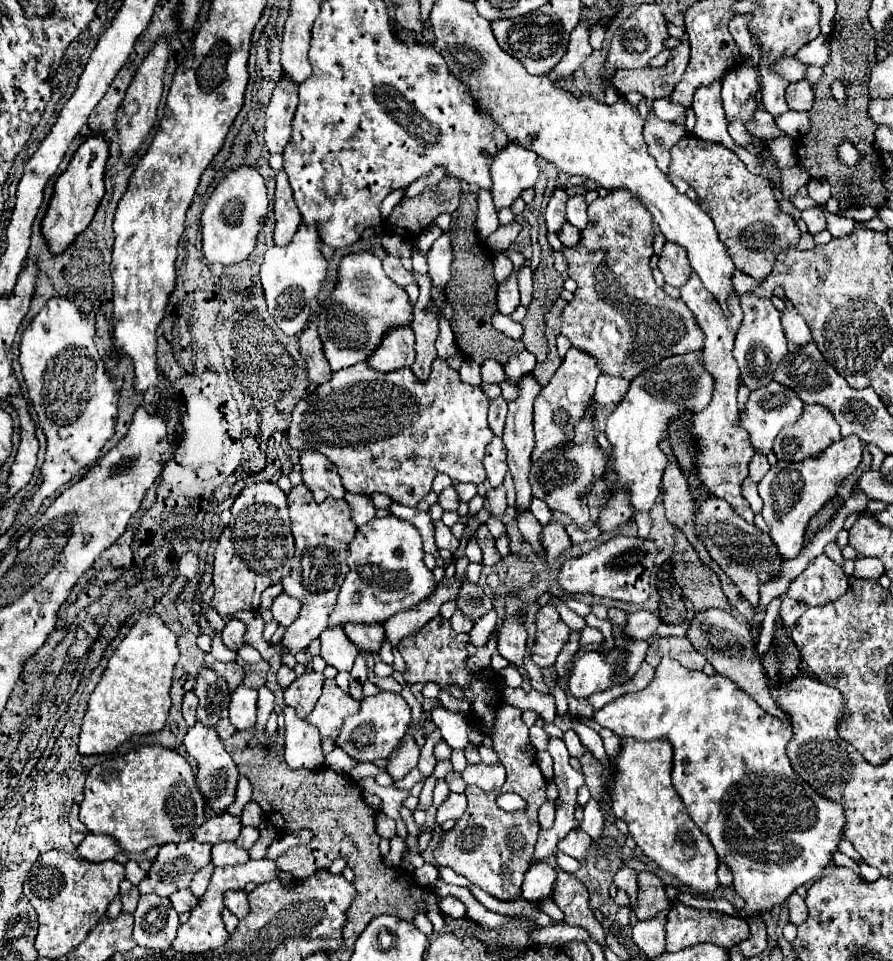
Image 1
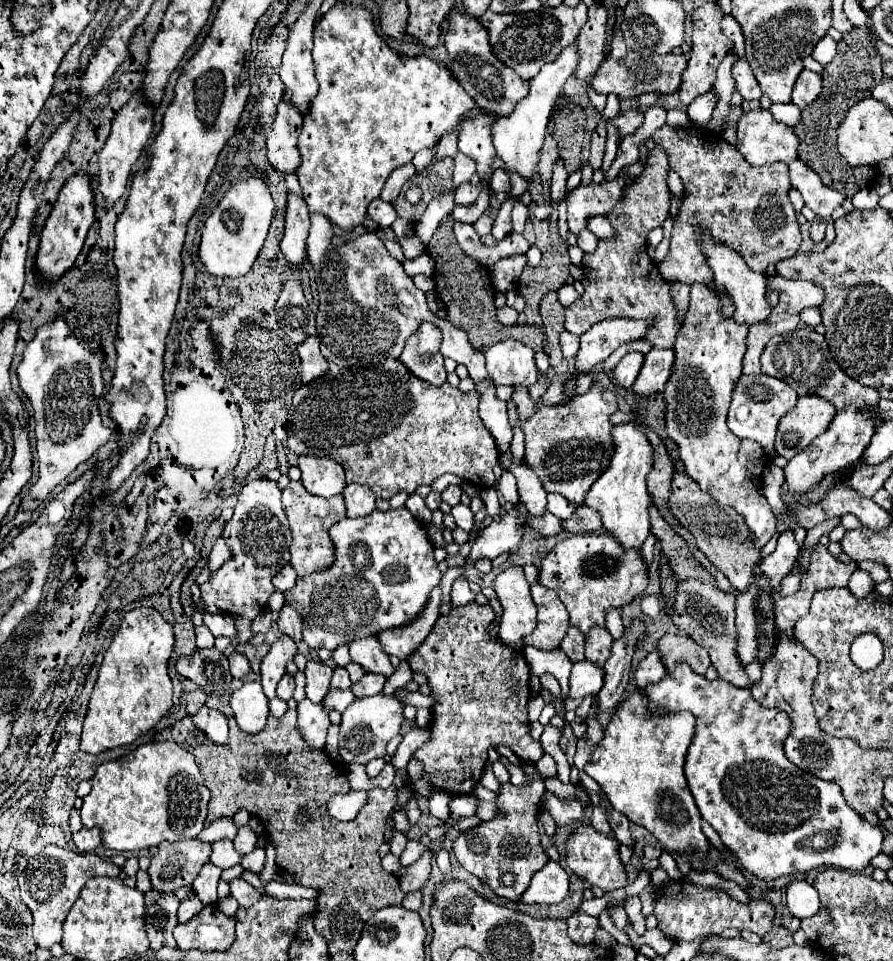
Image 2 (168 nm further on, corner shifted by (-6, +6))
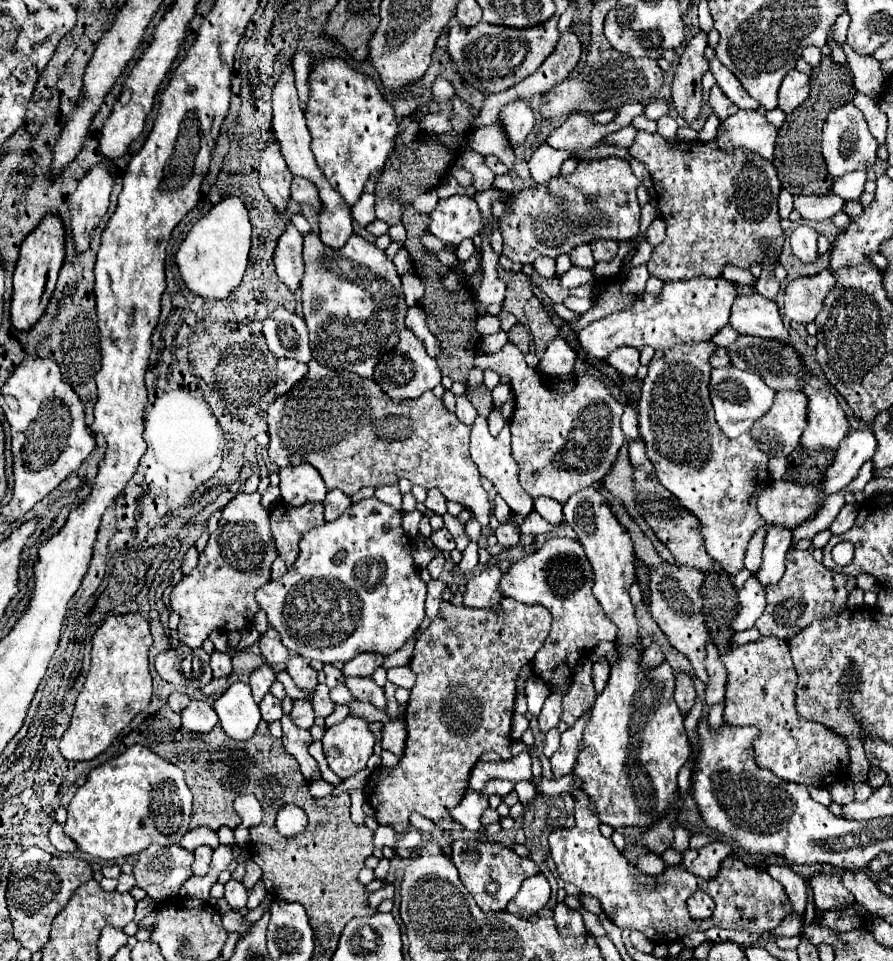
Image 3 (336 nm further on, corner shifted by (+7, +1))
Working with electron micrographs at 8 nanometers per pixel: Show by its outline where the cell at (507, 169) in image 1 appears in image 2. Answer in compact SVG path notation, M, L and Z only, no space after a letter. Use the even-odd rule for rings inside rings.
M571 45L555 61L545 63L545 67L541 67L537 77L533 77L529 81L527 97L523 97L509 115L497 117L497 121L493 123L493 127L491 127L493 145L497 149L497 155L503 159L507 171L515 171L525 179L529 179L537 173L537 169L539 169L537 167L539 149L543 147L543 141L545 141L549 115L553 111L555 101L561 95L563 83L573 75L573 67L577 67L577 49Z

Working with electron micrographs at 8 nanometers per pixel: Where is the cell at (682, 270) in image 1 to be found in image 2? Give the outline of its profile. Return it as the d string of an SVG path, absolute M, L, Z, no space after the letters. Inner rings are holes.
M665 125L653 133L653 141L655 141L655 145L661 145L661 149L667 153L669 167L681 177L683 187L685 187L679 215L673 221L669 253L657 265L659 273L663 275L665 281L681 281L687 285L713 281L713 271L707 265L695 229L709 229L713 241L733 247L733 251L737 251L745 259L745 263L757 273L765 273L771 263L789 259L799 251L801 231L799 231L799 223L795 219L793 205L787 197L791 183L789 183L789 169L785 163L771 163L771 165L763 165L763 167L749 165L733 145L723 141L721 135L715 135L713 131L699 129L699 127L673 129L673 127Z

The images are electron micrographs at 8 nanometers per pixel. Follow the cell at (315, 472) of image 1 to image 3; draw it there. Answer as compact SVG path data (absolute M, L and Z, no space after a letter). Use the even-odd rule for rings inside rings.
M298 464L292 468L280 470L280 490L282 498L288 504L306 504L306 502L322 502L328 494L328 488L310 464Z

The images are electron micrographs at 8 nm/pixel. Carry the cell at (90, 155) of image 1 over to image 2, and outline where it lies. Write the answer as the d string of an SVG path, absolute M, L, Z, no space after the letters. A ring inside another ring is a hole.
M75 175L61 189L61 195L59 195L57 203L53 205L53 211L41 231L39 249L37 249L37 257L35 257L35 269L37 269L37 275L41 279L45 279L45 283L53 283L55 279L65 275L73 267L93 221L95 221L95 217L93 217L91 181L85 179L85 175Z

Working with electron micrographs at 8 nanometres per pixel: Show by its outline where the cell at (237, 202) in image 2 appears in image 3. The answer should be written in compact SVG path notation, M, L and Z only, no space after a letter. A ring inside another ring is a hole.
M238 196L222 198L200 218L176 252L176 262L186 286L202 298L226 298L242 280L252 240L252 222L244 202Z

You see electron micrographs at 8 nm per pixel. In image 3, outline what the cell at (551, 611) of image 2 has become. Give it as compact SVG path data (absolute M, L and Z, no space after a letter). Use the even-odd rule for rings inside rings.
M504 598L502 612L454 606L450 602L440 604L438 616L420 634L414 646L410 668L416 672L416 684L410 690L406 708L408 740L404 756L396 768L378 768L364 788L366 800L376 808L378 824L392 826L398 834L408 830L408 816L418 812L430 818L442 830L462 830L450 818L450 810L464 798L468 790L468 776L478 758L484 752L496 752L502 760L512 758L512 716L516 698L516 680L524 664L528 664L550 632L550 612L546 608L520 604L512 598Z

